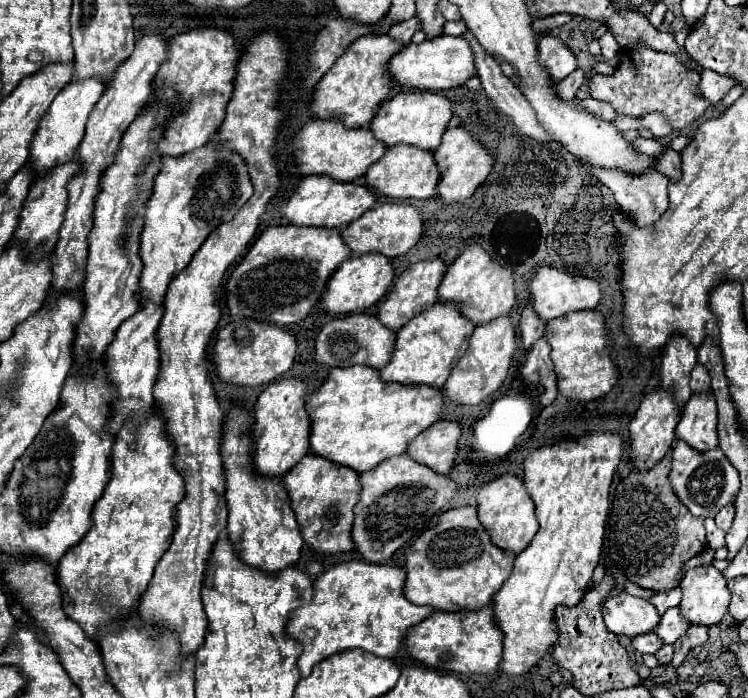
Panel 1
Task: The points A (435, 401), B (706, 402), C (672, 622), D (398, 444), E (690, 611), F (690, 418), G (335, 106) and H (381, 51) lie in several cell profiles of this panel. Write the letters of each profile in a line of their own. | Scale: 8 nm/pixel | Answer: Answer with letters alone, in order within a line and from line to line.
A D
B F
C
E
G H

